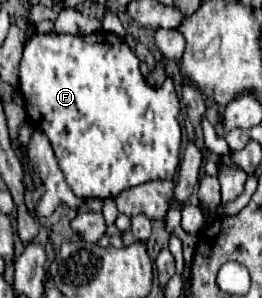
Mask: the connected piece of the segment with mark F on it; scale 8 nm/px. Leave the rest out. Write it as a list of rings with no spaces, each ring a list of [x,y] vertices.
[[[98,31],[92,35],[60,35],[60,33],[46,33],[46,35],[32,35],[26,45],[24,45],[24,57],[20,63],[20,89],[22,89],[22,97],[24,97],[24,109],[28,115],[28,121],[32,123],[32,127],[44,131],[54,147],[56,159],[60,163],[60,169],[72,189],[72,193],[86,201],[86,199],[106,199],[106,197],[116,197],[120,191],[136,187],[140,183],[146,181],[154,181],[154,179],[174,179],[178,165],[180,165],[180,125],[178,125],[178,113],[180,113],[180,103],[172,85],[172,79],[166,79],[164,85],[160,89],[150,87],[144,77],[138,71],[140,59],[130,51],[130,47],[116,37],[114,33],[106,33],[106,31]]]

